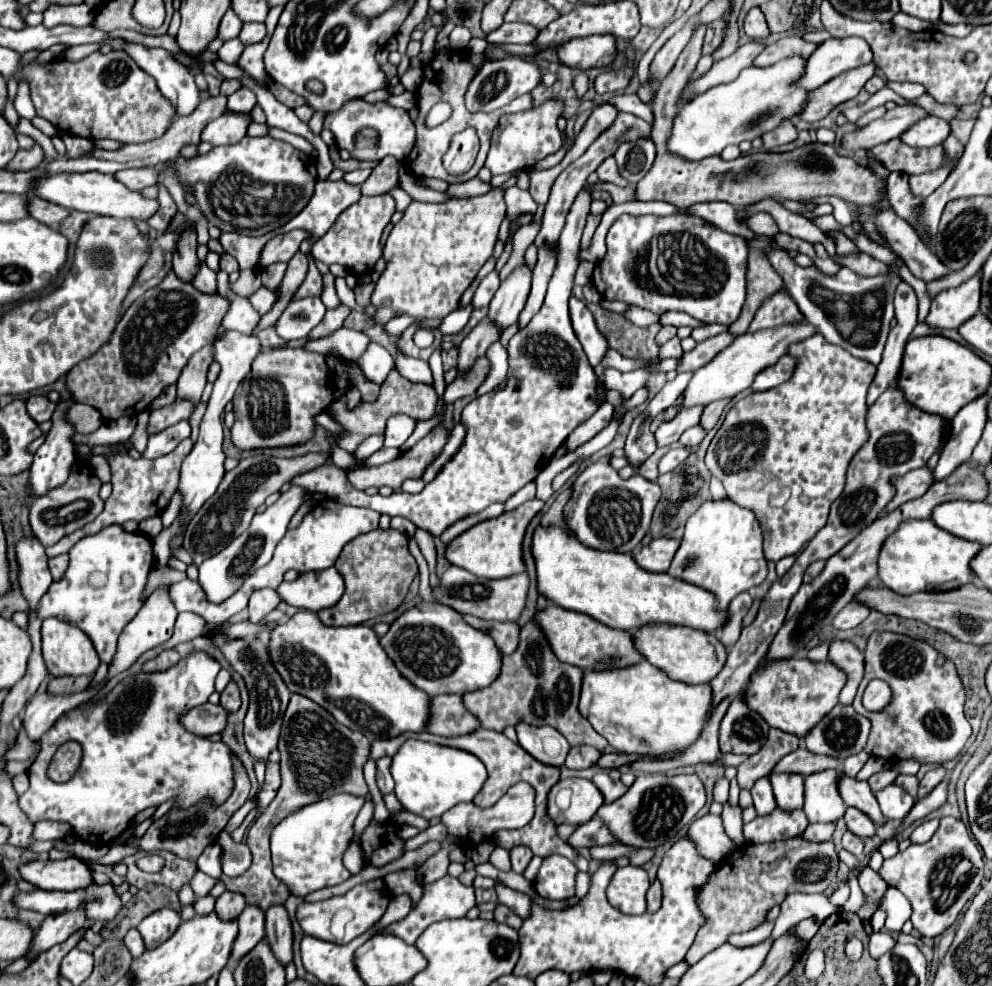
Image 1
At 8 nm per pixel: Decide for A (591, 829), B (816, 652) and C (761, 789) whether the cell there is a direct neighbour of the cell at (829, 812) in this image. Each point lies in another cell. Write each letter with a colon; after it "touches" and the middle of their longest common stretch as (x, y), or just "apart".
A: apart
B: apart
C: apart

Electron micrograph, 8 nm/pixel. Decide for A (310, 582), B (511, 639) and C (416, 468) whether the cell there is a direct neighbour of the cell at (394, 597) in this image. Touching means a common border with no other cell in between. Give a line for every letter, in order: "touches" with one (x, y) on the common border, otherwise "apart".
A: touches (343, 591)
B: apart
C: apart

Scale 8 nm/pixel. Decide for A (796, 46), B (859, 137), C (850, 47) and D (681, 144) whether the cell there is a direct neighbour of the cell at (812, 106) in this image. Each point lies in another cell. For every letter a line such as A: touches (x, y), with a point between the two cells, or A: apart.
A: apart
B: apart
C: touches (840, 74)
D: touches (804, 106)

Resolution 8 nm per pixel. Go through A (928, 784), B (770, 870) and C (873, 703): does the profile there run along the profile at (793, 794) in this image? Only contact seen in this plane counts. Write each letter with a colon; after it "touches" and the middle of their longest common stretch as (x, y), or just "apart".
A: apart
B: apart
C: apart

